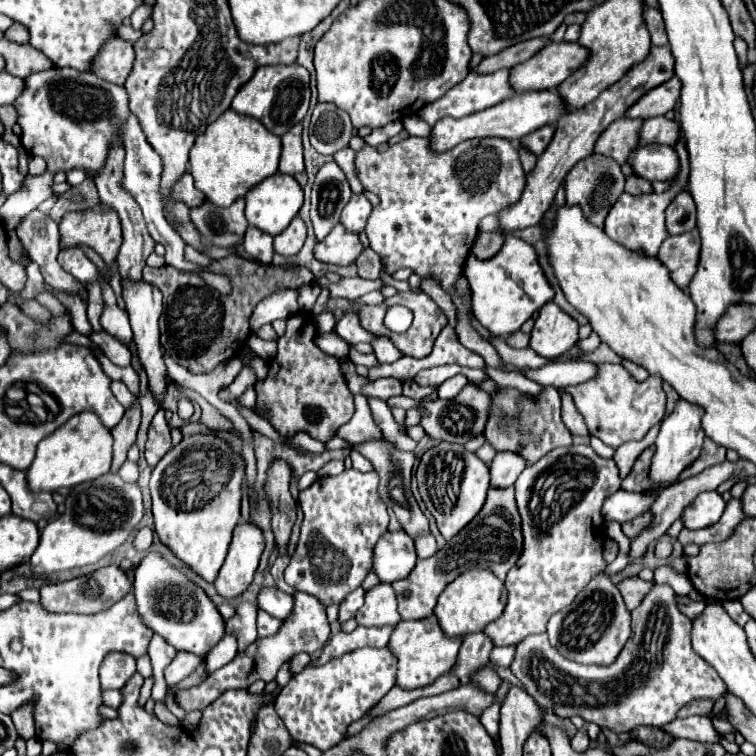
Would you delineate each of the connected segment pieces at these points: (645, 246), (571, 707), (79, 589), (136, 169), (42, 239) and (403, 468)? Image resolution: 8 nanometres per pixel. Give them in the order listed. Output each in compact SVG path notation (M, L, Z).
M682 132L678 144L674 146L678 153L681 169L678 176L671 182L670 190L664 194L640 194L640 196L632 196L632 194L620 194L620 200L616 200L616 204L612 206L612 210L606 216L604 222L604 230L608 232L608 236L612 240L616 240L618 244L624 244L624 248L642 248L648 256L656 256L662 242L668 238L666 230L664 230L664 210L666 206L672 202L672 198L683 191L689 179L689 159L685 145L685 138Z
M652 584L652 592L644 596L640 606L632 612L632 636L618 654L616 662L610 666L582 666L576 664L564 656L552 644L548 642L546 634L536 634L528 636L516 646L516 658L510 666L510 670L516 674L516 678L524 684L526 692L536 700L538 706L556 712L560 718L572 718L572 716L582 716L586 722L596 722L600 728L610 728L616 734L628 732L636 726L642 724L652 724L652 726L664 726L672 722L678 714L678 710L688 704L690 700L696 698L720 698L722 692L726 692L724 682L720 676L714 672L706 660L702 660L694 650L692 650L692 620L684 616L678 610L676 602L678 594L668 586L668 584Z
M104 566L88 576L80 576L68 582L58 582L58 584L48 584L42 586L40 596L42 596L42 606L50 612L76 612L76 614L96 614L102 612L106 608L110 608L112 604L116 604L116 600L122 600L128 592L132 590L130 580L126 578L124 570L120 566Z
M130 116L122 128L122 142L124 142L124 148L126 148L126 162L124 162L124 188L136 198L136 202L140 204L142 208L142 214L144 214L144 220L146 220L146 226L148 226L148 232L150 236L154 238L154 242L162 244L166 248L166 264L182 270L182 272L190 272L190 270L200 270L200 266L196 264L190 264L184 260L184 242L182 238L174 232L174 228L166 222L164 214L162 214L162 206L160 206L160 194L158 194L158 182L160 182L160 170L162 170L162 164L160 164L160 158L158 154L152 150L152 146L146 142L146 136L138 124L138 118L136 116Z
M34 210L26 218L22 218L22 222L16 226L16 234L24 244L30 260L40 266L46 284L86 298L86 292L76 282L76 278L66 274L56 260L60 252L60 230L50 216Z
M384 436L376 438L376 440L366 440L366 442L362 442L362 444L354 444L352 448L372 462L374 470L376 470L378 476L380 476L380 484L378 484L380 498L384 500L384 504L392 506L392 510L394 510L394 514L398 516L402 528L404 528L410 536L416 536L418 532L428 532L428 518L426 518L426 516L422 514L422 510L418 508L418 502L414 500L412 490L410 490L410 474L412 474L412 466L414 466L416 454L414 454L414 452L402 452L402 450L398 450L398 448L396 448L392 442L388 442Z

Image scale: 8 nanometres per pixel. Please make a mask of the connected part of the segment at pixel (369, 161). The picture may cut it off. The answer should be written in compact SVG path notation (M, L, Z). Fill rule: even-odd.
M410 136L386 152L364 144L364 148L356 152L354 166L362 186L380 198L380 204L368 218L366 236L370 248L382 258L386 272L392 274L400 268L412 268L422 278L438 278L440 286L452 294L458 306L456 332L462 346L478 352L486 366L504 372L504 362L494 346L484 342L468 322L466 312L470 310L470 300L460 300L452 284L462 274L464 260L478 232L478 222L516 202L524 190L526 174L516 146L504 138L474 138L460 142L448 152L436 152L428 144L428 138ZM444 262L444 270L438 270Z

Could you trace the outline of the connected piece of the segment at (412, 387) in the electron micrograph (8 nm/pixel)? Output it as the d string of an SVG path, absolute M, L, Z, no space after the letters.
M412 380L412 382L406 382L406 384L404 384L404 388L406 388L406 390L404 390L404 394L415 400L420 400L420 398L428 396L428 394L434 390L432 386L428 386L428 388L422 388L422 386L418 386L414 380Z

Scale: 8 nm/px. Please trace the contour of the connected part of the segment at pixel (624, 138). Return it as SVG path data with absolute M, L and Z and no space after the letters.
M618 118L614 124L610 124L602 136L596 142L594 152L612 156L618 164L626 164L628 156L632 150L640 146L640 128L642 128L642 118Z

